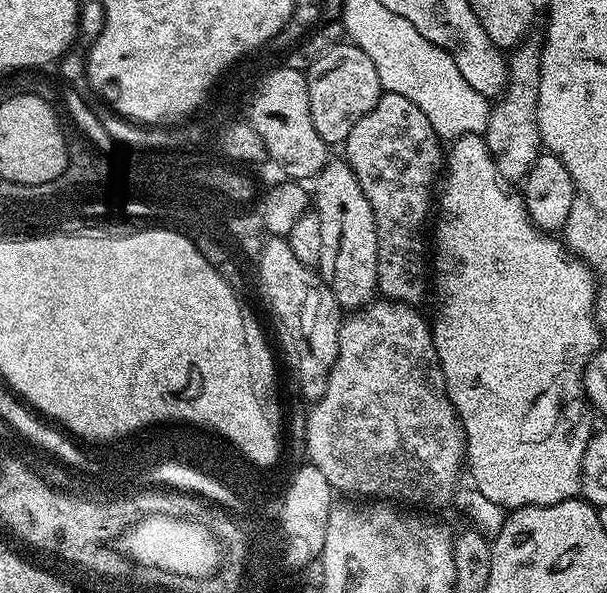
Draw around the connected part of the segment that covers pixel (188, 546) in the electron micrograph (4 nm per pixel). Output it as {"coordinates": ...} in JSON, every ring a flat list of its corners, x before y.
{"coordinates":[[150,516,140,520,124,533,124,555,137,566,181,573,185,576,208,576,218,569,219,560,212,546,214,539,204,523,196,524,194,520,169,516]]}

